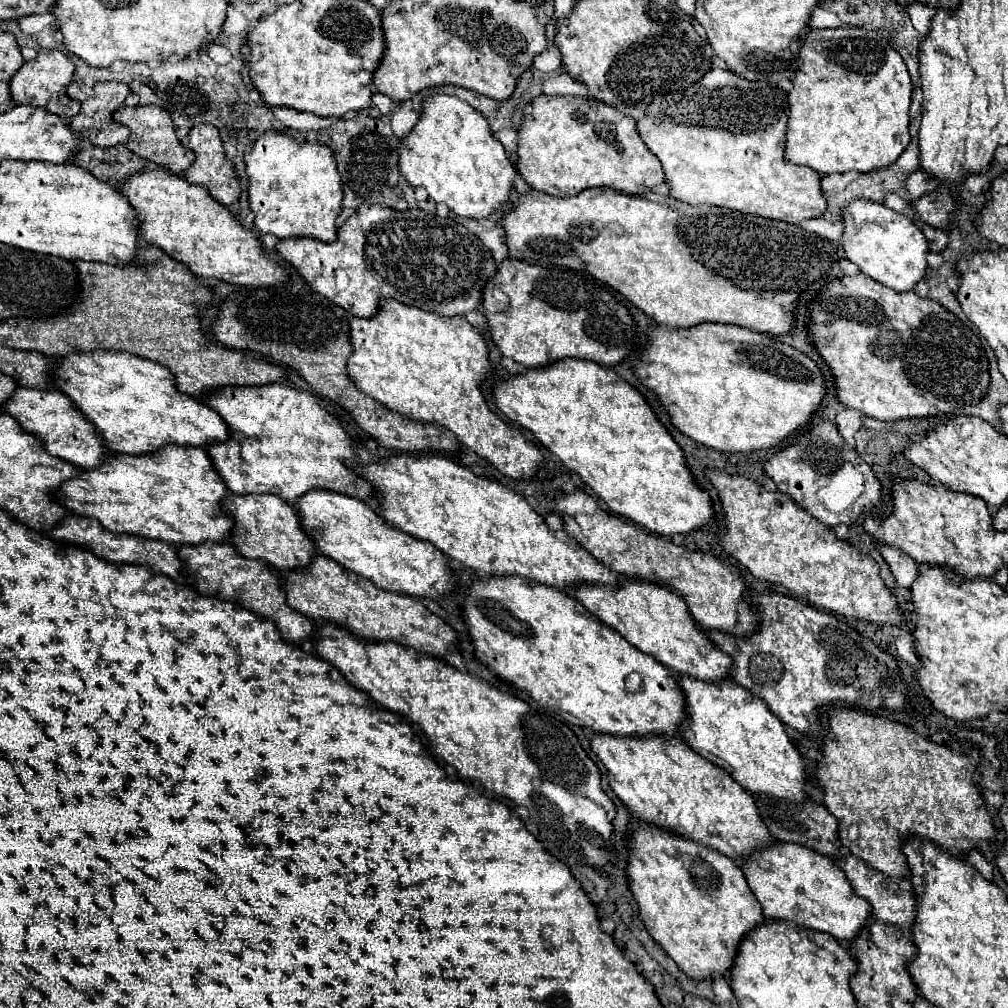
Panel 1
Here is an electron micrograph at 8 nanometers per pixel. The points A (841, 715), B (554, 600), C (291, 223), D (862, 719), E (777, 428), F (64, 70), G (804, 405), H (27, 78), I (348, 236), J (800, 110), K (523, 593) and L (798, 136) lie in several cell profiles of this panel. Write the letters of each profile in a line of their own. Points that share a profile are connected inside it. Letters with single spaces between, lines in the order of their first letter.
A D
B K
C
E G
F H
I
J L

